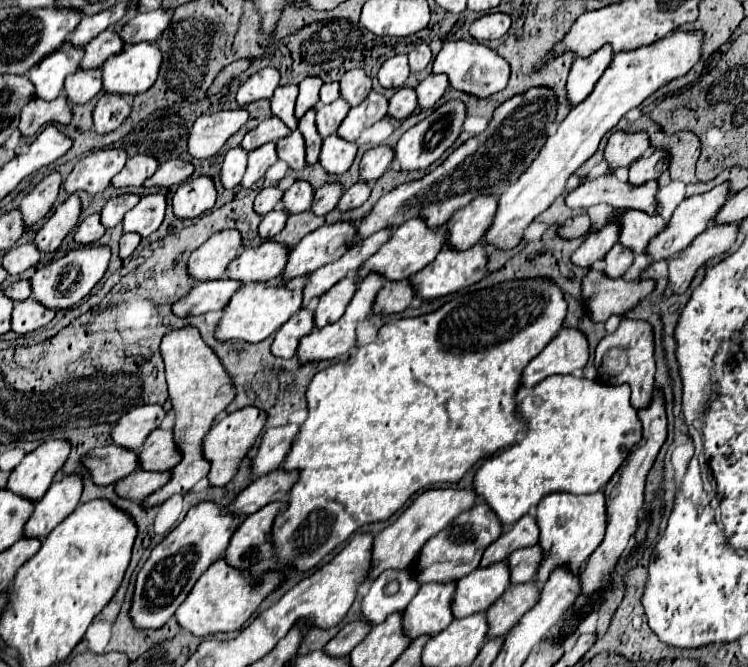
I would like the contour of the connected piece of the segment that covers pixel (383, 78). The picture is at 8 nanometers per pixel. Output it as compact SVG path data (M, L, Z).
M394 55L390 59L386 59L378 71L378 81L384 89L388 87L402 87L404 81L410 75L410 67L408 67L408 59L406 55Z

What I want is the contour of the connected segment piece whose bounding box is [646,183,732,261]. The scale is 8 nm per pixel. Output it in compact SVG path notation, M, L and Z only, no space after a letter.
M720 183L718 187L710 189L708 193L700 193L700 195L692 195L688 199L684 199L678 209L674 211L668 227L656 235L646 253L652 261L662 261L662 259L672 259L676 253L680 253L682 249L686 249L702 231L706 231L712 223L714 223L714 215L718 215L718 207L722 207L722 203L726 203L726 199L730 199L732 191L730 191L730 183Z

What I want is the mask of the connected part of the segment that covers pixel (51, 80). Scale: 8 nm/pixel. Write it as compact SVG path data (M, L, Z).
M64 43L58 51L50 53L42 63L34 65L26 77L36 87L36 97L52 101L62 93L64 79L78 71L78 63L82 61L82 47L74 47L72 43Z

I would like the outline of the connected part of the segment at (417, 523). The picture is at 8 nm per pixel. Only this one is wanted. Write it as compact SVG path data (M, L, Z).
M428 489L422 495L418 495L412 505L396 519L396 523L388 525L384 531L380 531L374 539L374 551L372 551L372 567L370 577L380 575L386 569L406 569L414 563L418 557L418 551L424 547L428 539L432 539L438 531L450 523L450 519L456 519L462 511L470 511L474 507L478 495L474 495L474 489Z

